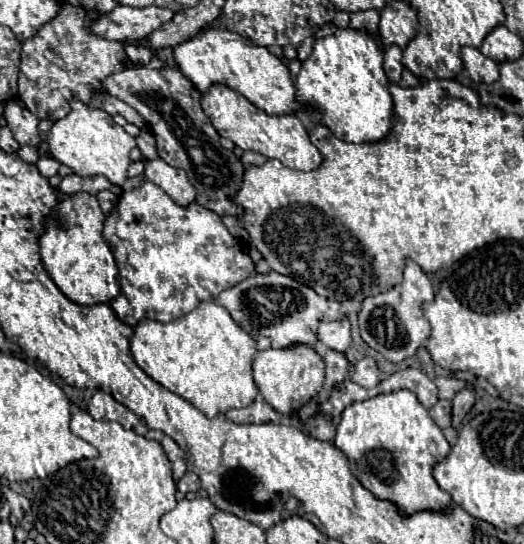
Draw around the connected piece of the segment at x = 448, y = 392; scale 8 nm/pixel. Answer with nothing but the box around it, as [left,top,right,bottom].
[434,376,468,400]

